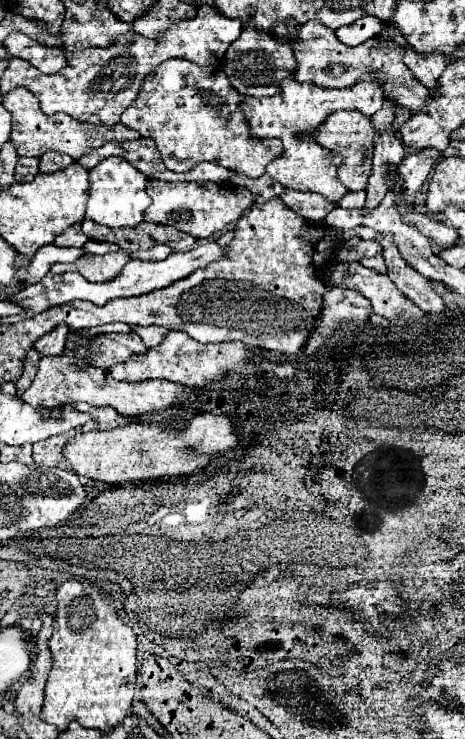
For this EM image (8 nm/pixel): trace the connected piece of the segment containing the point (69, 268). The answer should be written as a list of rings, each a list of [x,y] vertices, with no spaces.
[[[120,250],[120,252],[110,252],[104,256],[94,256],[94,254],[82,254],[76,262],[72,264],[52,264],[52,274],[64,274],[64,272],[78,272],[88,282],[108,282],[108,278],[116,278],[120,270],[130,261],[129,254]]]

